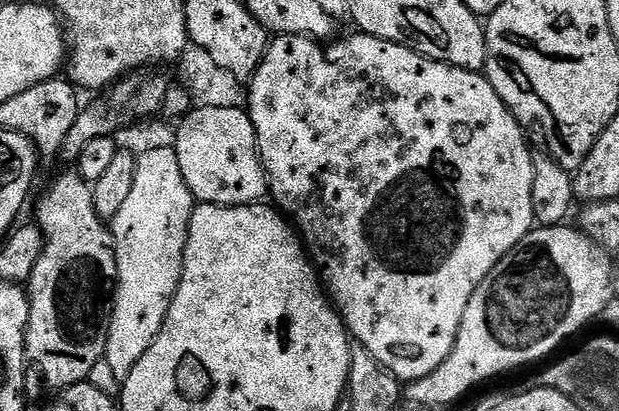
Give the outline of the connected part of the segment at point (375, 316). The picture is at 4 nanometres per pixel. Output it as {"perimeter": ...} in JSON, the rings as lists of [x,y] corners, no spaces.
{"perimeter":[[[354,32],[351,38],[341,38],[323,44],[304,36],[277,35],[266,47],[266,55],[254,77],[249,79],[248,113],[256,128],[258,154],[266,170],[269,197],[274,197],[273,205],[292,219],[351,339],[368,348],[374,359],[399,382],[409,384],[436,372],[436,368],[448,360],[460,332],[460,320],[464,320],[464,308],[468,308],[468,300],[472,300],[472,292],[476,292],[484,276],[488,276],[488,272],[492,272],[492,268],[496,268],[496,264],[500,264],[500,260],[504,260],[504,256],[535,229],[532,208],[535,155],[530,154],[530,146],[526,143],[527,131],[514,119],[504,100],[500,100],[485,73],[437,62],[371,34]]]}

